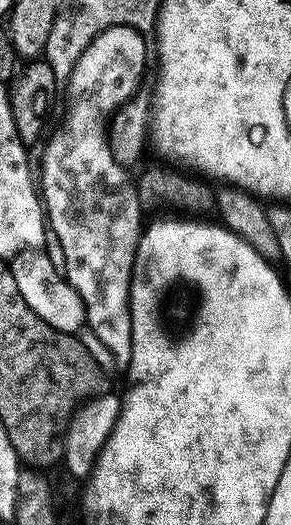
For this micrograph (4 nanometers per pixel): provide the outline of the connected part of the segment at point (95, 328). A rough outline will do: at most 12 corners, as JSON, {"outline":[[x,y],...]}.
{"outline":[[111,27],[67,81],[38,176],[87,330],[132,360],[142,196],[106,122],[145,36]]}

